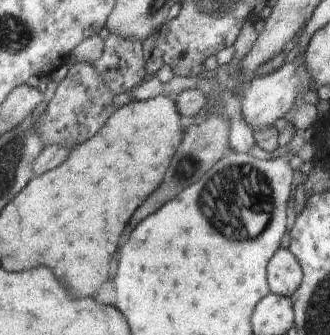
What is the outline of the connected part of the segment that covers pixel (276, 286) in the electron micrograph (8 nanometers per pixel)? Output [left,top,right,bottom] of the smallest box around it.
[268,248,302,297]

